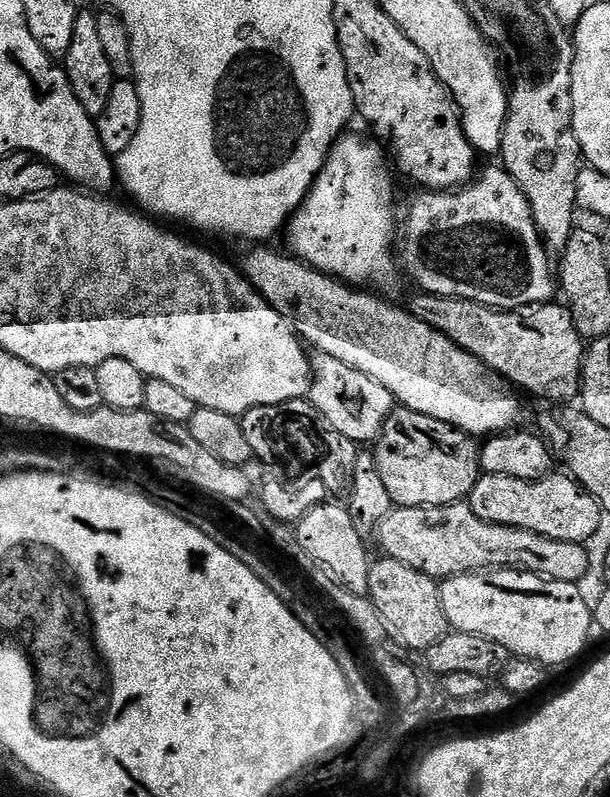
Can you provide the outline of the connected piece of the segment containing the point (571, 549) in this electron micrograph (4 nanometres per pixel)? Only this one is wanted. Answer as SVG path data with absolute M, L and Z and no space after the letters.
M466 502L443 504L437 508L393 507L392 512L386 514L386 518L382 518L382 522L376 527L375 539L380 540L380 548L384 551L381 553L387 559L402 562L437 582L443 582L449 576L463 576L466 572L519 568L521 572L532 572L536 576L545 576L547 580L580 584L588 572L588 552L584 544L562 542L534 534L530 530L492 524L478 518L478 514L474 514L474 510Z

